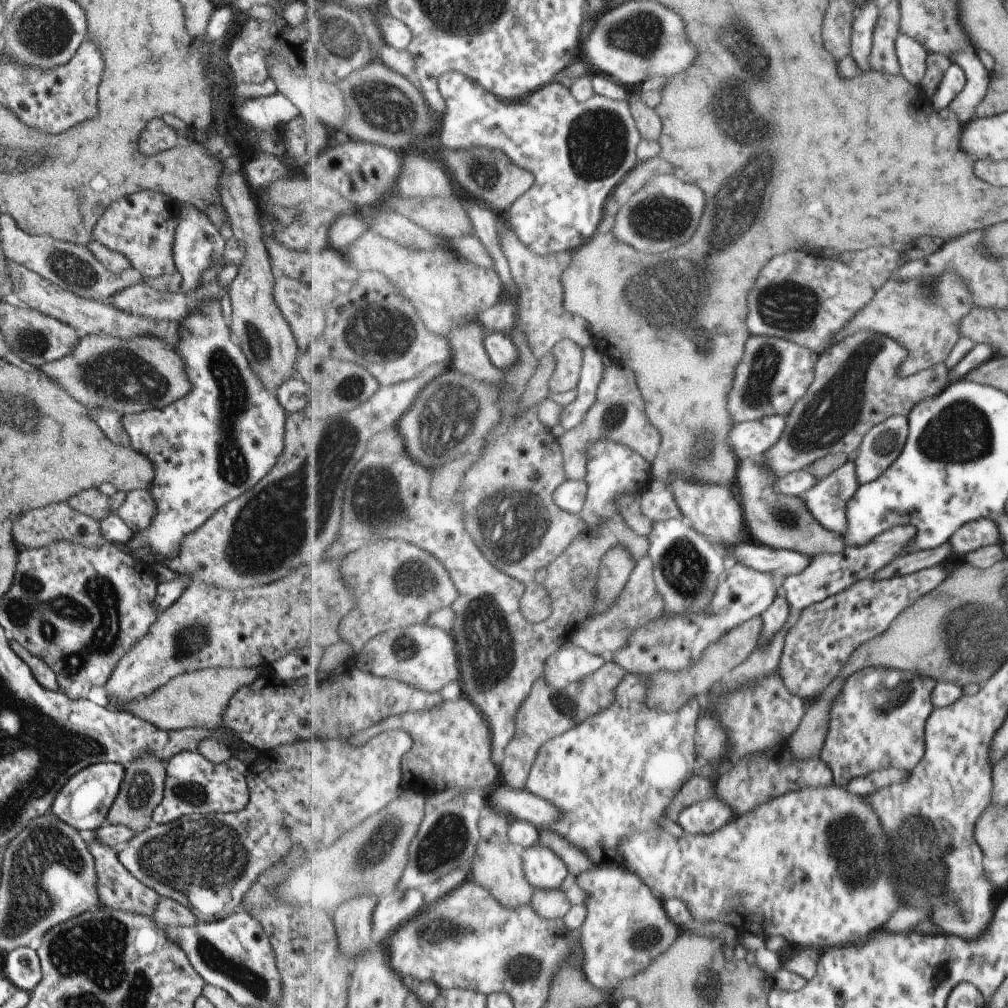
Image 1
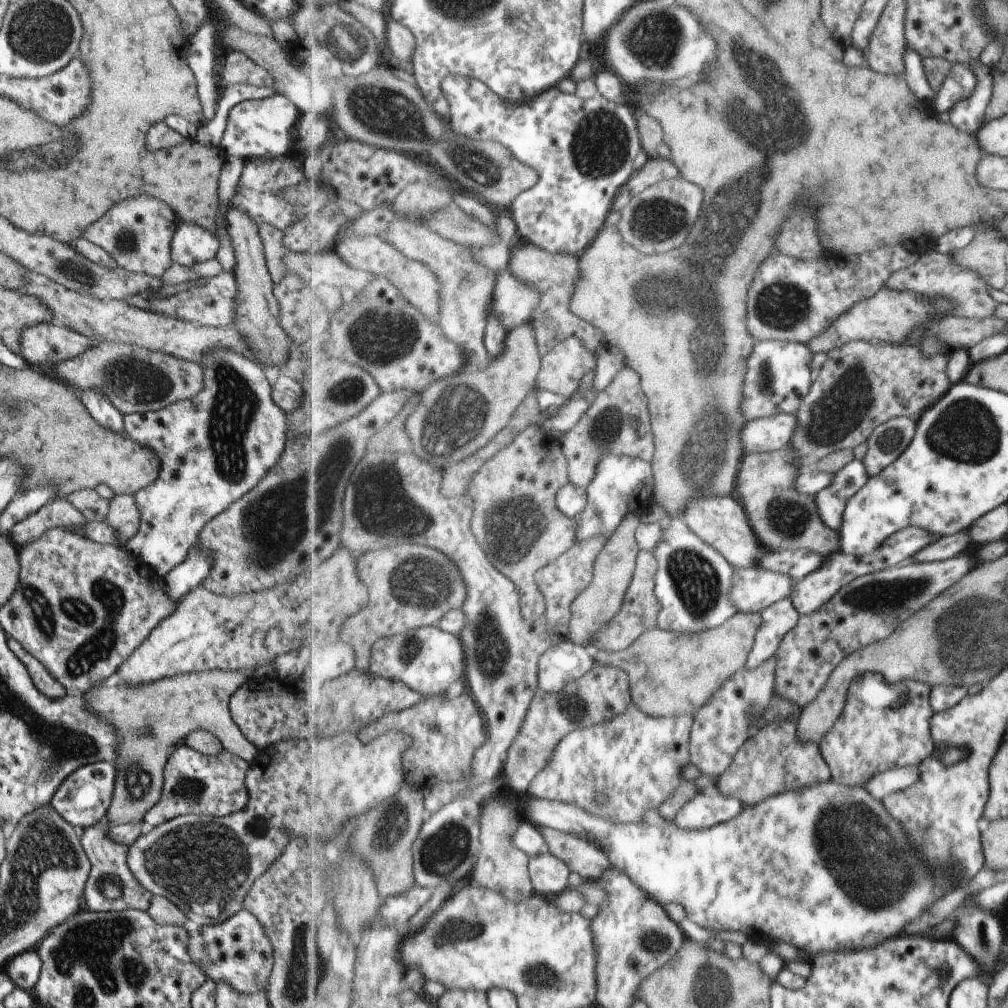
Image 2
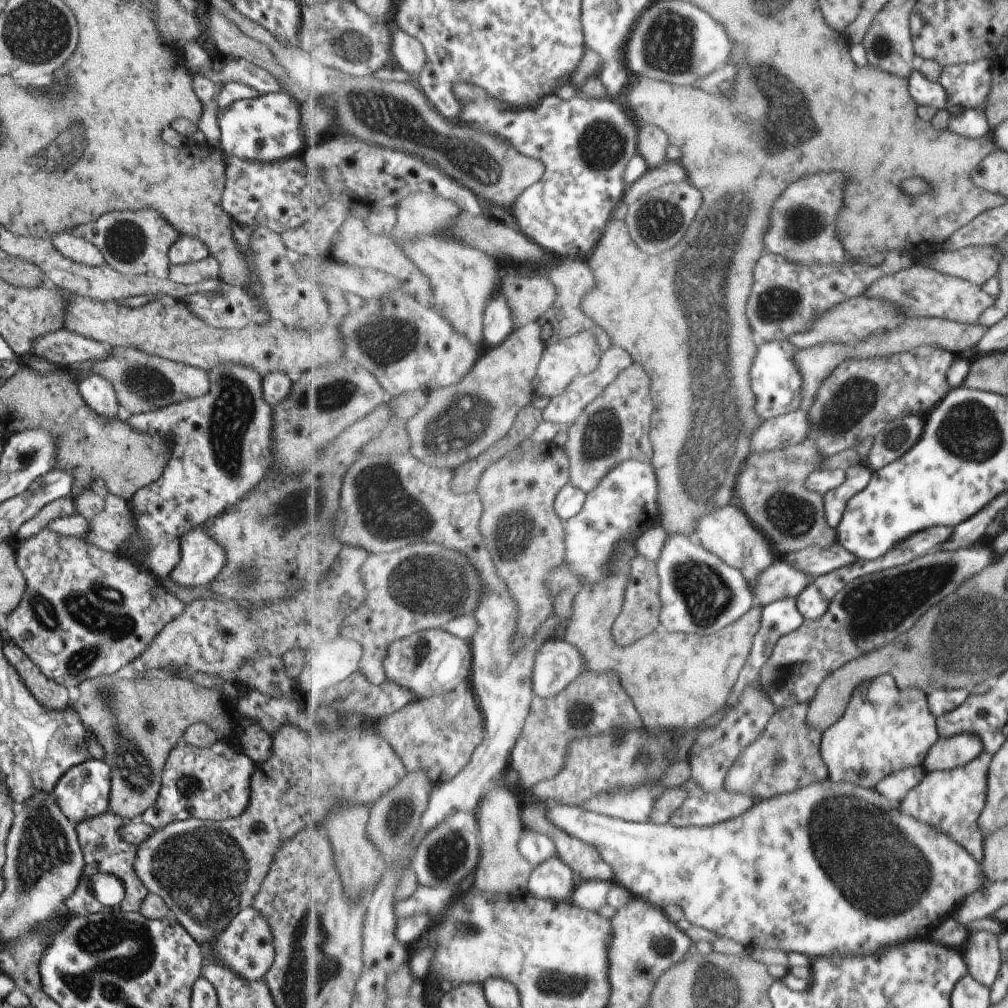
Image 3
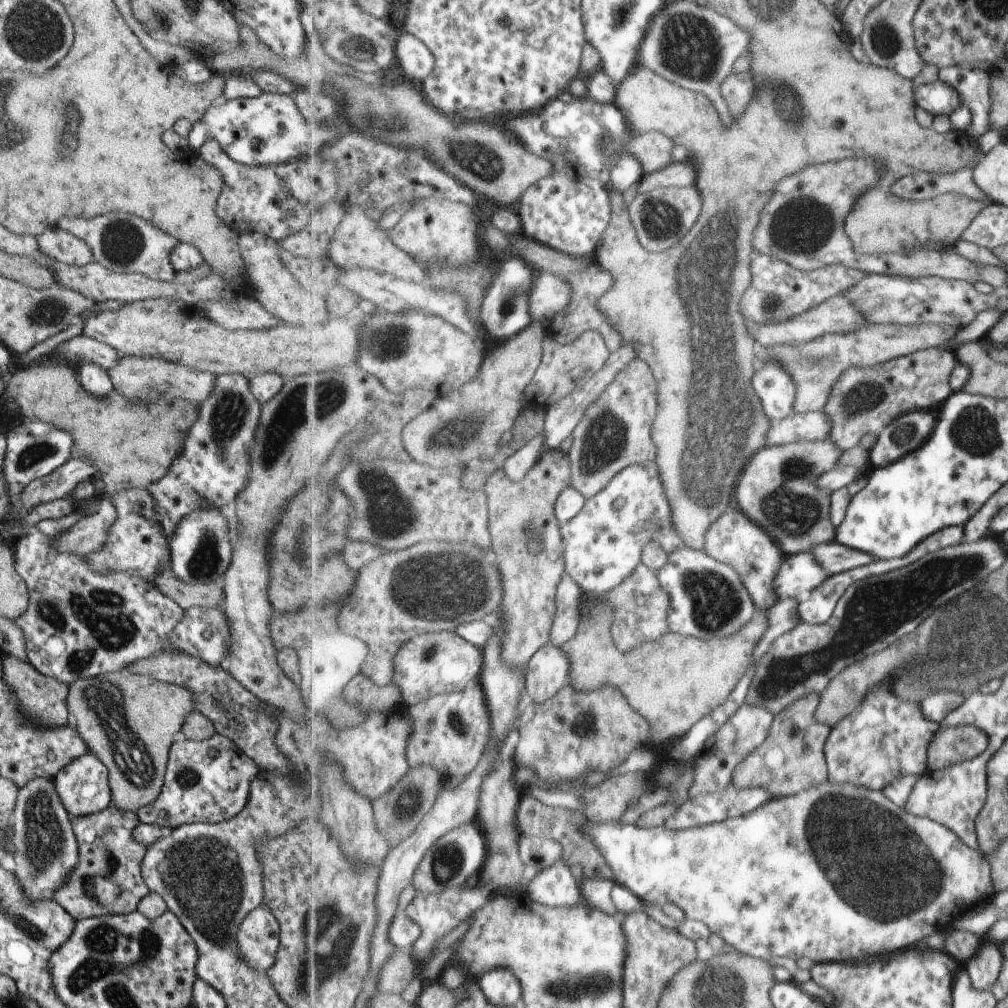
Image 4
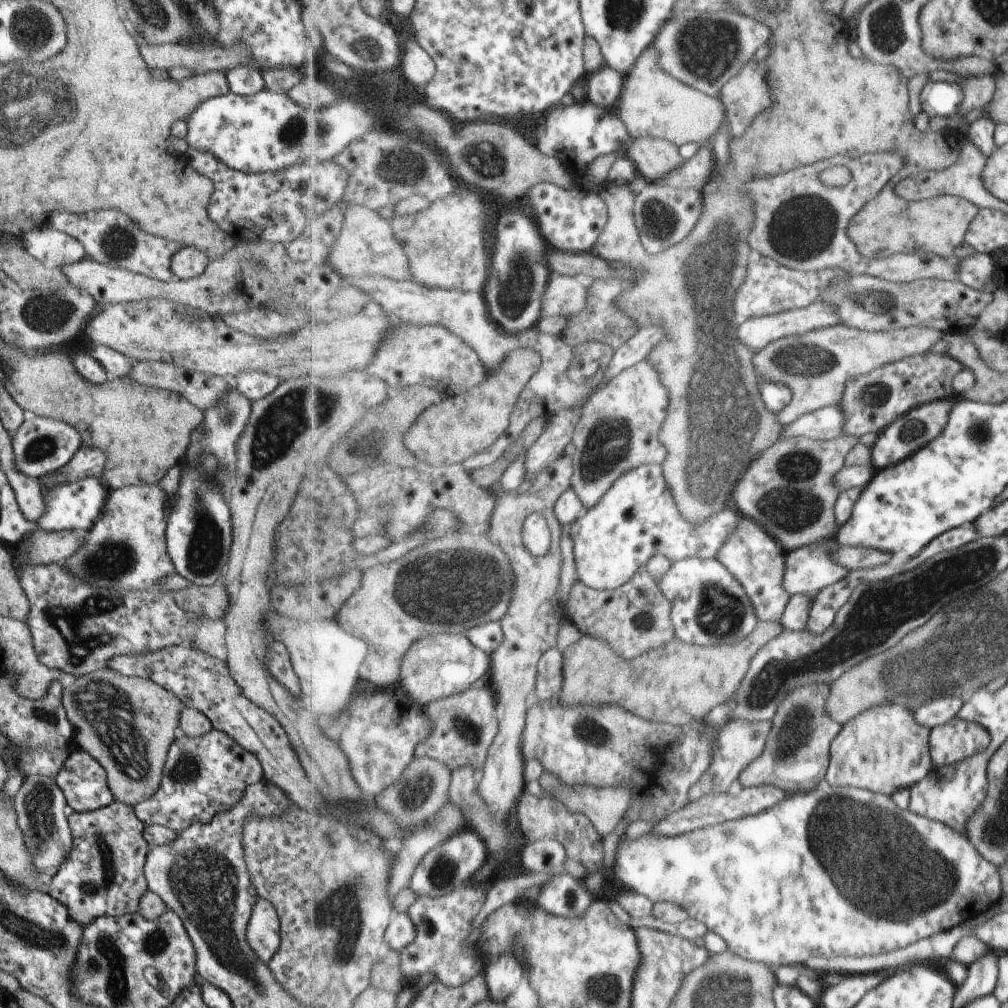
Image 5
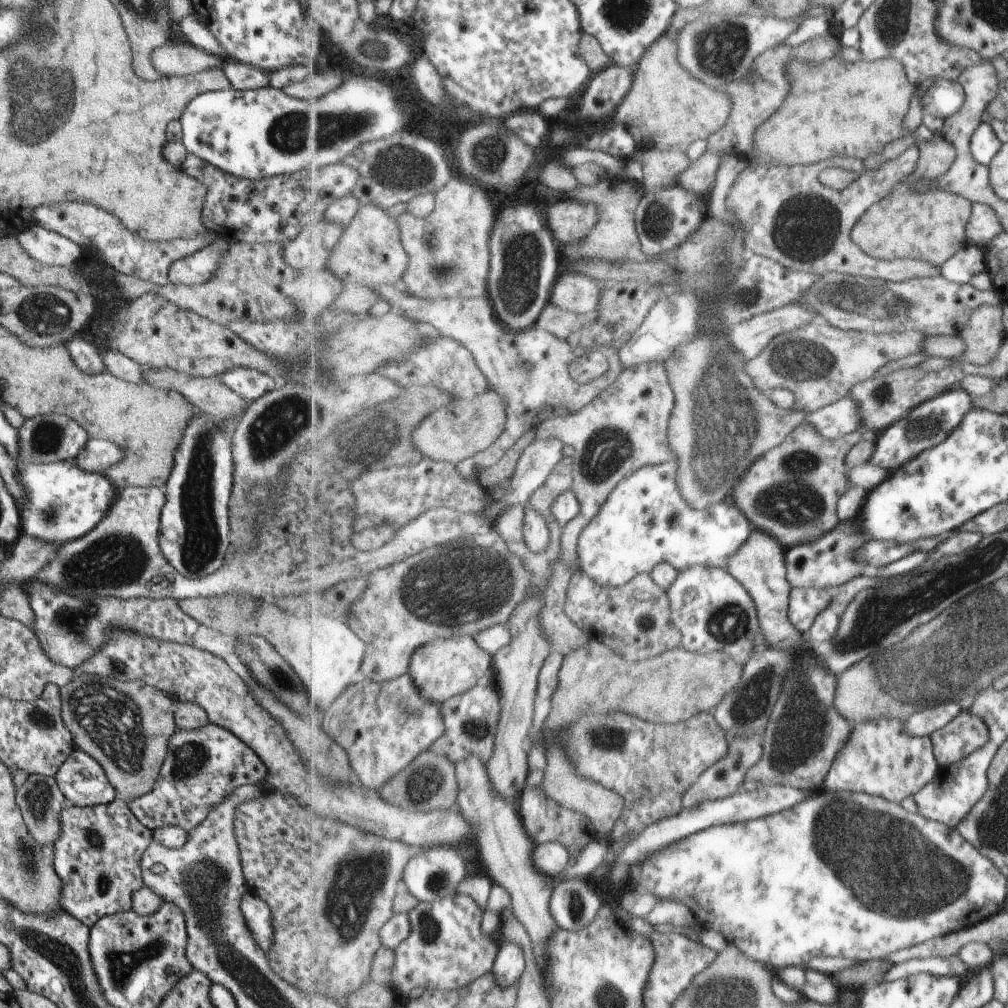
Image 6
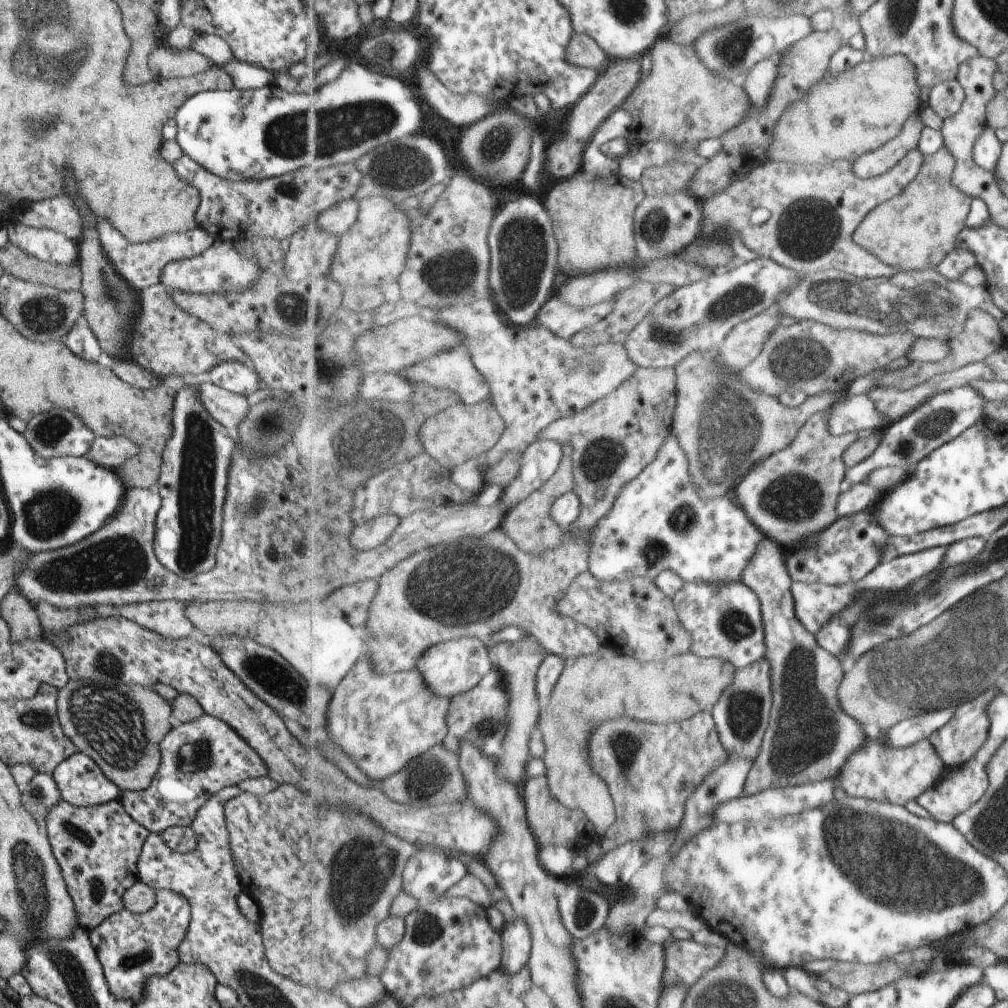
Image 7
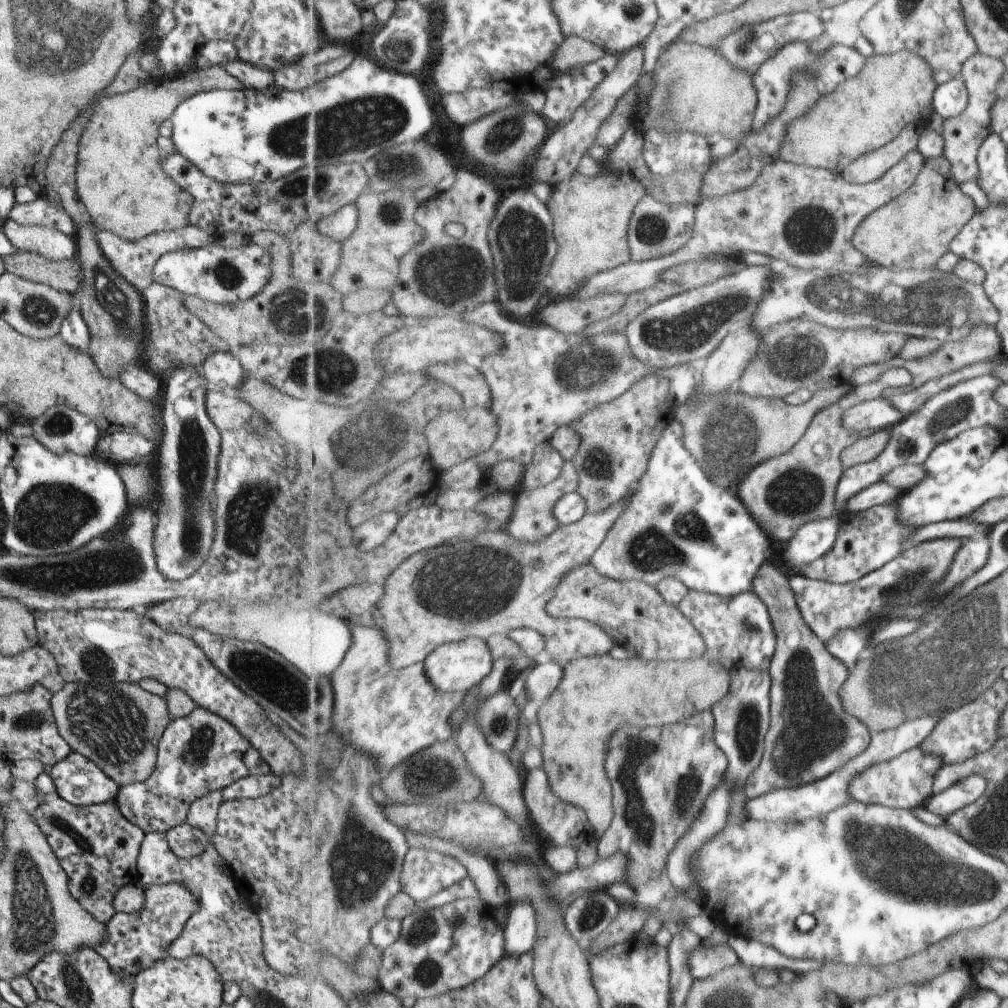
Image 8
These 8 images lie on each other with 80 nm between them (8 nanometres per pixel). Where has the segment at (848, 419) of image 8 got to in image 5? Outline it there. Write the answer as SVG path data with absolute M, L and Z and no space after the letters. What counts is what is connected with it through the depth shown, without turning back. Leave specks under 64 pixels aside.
M831 405L809 414L805 413L791 424L785 425L781 439L807 437L828 441L844 435L845 414L839 405Z

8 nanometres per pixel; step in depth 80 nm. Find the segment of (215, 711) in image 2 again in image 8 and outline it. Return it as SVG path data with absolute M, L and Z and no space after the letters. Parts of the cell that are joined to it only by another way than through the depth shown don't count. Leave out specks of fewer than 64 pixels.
M69 681L52 693L50 707L59 736L70 746L70 750L91 760L119 787L143 782L152 773L159 737L171 721L164 697L143 691L137 683L95 684Z

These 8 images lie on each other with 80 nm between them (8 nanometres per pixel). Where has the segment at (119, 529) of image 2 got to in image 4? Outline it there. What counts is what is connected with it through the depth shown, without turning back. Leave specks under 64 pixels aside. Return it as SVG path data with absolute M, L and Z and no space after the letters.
M98 496L98 509L92 515L82 516L65 533L50 538L50 545L59 552L79 555L98 551L108 540L108 530L116 517L111 496Z

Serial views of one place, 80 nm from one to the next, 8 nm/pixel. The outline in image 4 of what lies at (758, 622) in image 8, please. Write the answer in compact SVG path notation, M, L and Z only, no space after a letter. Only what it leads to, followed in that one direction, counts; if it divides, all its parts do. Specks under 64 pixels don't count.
M686 546L671 551L658 577L670 596L668 620L671 633L698 639L730 637L751 622L757 611L756 600L747 590L739 572L709 556L705 548Z

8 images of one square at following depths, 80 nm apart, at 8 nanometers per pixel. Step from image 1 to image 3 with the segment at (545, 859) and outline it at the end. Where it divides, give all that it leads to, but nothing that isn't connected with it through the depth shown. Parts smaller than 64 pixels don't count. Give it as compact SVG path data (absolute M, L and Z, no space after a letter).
M558 856L533 867L527 888L531 895L553 902L570 901L574 890L573 869Z

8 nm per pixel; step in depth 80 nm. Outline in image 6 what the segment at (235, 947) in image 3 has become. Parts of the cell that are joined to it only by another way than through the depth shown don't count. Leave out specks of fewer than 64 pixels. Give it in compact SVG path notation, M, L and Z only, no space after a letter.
M246 892L240 900L240 909L251 938L265 954L272 943L272 916L267 904Z

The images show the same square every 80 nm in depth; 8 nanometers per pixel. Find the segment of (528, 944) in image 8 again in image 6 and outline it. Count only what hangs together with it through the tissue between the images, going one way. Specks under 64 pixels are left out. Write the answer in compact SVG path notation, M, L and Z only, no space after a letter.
M506 941L499 949L492 973L498 984L508 989L519 982L519 978L525 972L525 964L527 961L523 949L519 945Z

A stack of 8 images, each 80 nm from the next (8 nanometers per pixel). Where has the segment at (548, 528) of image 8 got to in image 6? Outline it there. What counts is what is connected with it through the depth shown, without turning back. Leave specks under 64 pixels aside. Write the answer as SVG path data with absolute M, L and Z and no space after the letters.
M565 457L544 483L533 493L530 504L541 511L550 526L552 541L550 547L544 553L534 553L526 543L524 535L526 505L511 505L507 507L492 525L507 543L511 552L518 554L531 577L535 577L534 595L527 599L521 607L515 611L514 618L507 625L512 639L505 648L500 647L493 660L494 678L492 683L500 692L502 698L502 715L496 734L496 745L491 760L486 764L487 772L494 792L510 803L518 802L524 789L527 787L527 774L529 774L529 748L532 740L529 740L529 732L533 726L533 714L535 714L535 695L538 694L538 678L542 671L546 658L554 651L555 644L548 637L543 628L543 614L546 608L546 589L552 582L556 572L556 565L562 553L562 529L554 518L552 508L554 502L574 486L574 457Z

